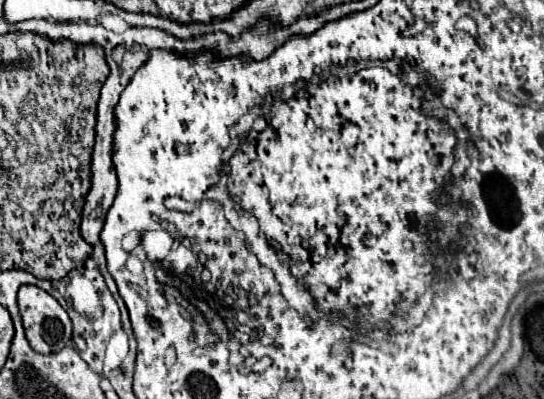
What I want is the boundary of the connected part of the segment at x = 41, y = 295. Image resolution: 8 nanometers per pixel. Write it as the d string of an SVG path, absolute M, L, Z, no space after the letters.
M21 285L19 287L19 311L25 327L25 337L29 345L37 353L55 353L61 351L71 341L71 319L67 311L59 305L55 297L51 297L47 291L35 287L35 285Z

